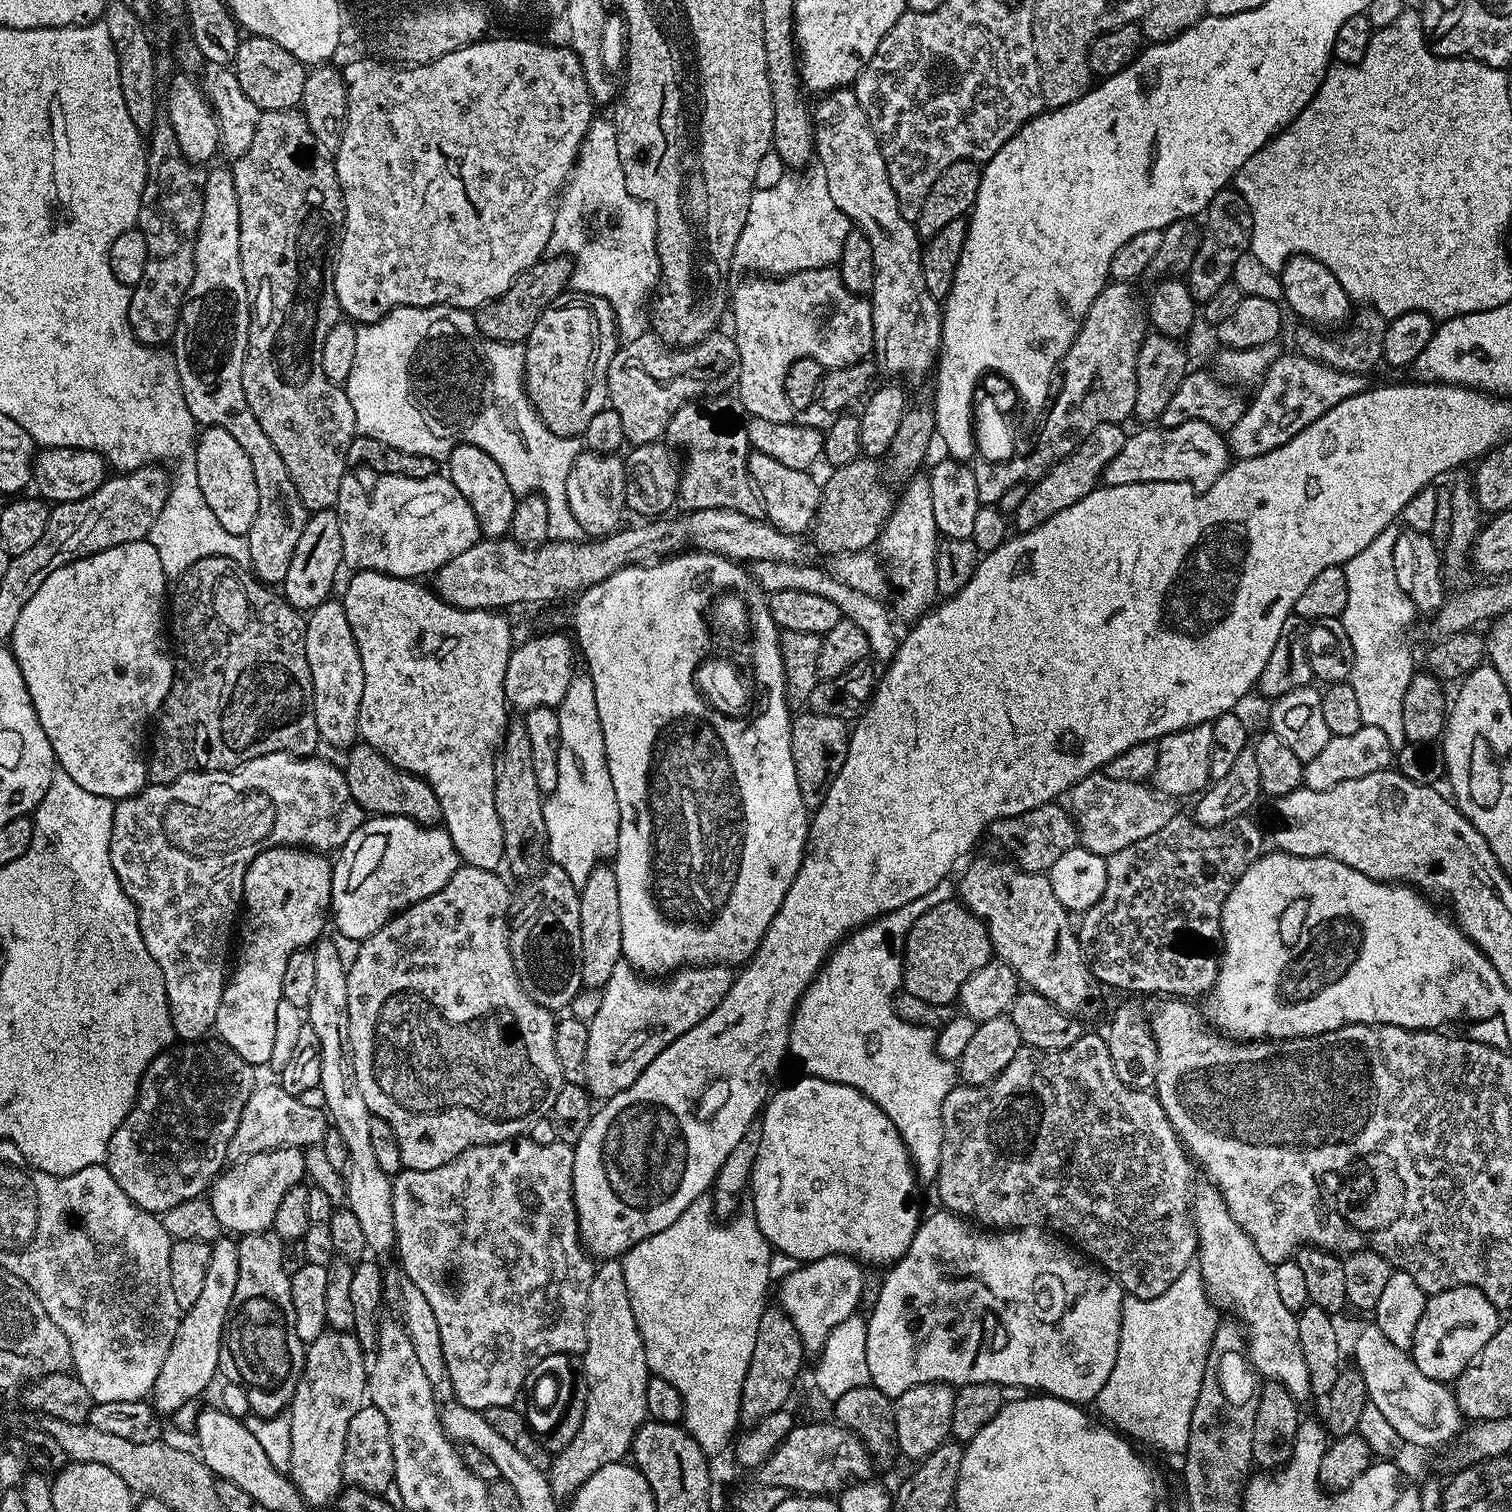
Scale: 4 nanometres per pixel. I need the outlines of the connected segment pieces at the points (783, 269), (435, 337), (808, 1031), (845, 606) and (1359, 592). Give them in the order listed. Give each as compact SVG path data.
M819 166L812 167L799 174L785 174L782 182L778 182L778 186L770 186L770 190L756 188L753 191L750 210L746 214L746 222L736 247L734 264L737 269L752 268L748 270L779 278L789 276L791 272L831 268L839 261L846 234L853 231L854 225L846 214L842 214L842 210L838 210L834 198L830 198L830 186L826 186L826 170Z
M439 304L433 308L395 308L388 312L378 322L373 324L361 324L356 329L358 342L354 349L354 366L350 366L350 378L346 385L346 391L350 398L350 406L354 406L354 418L356 419L356 431L366 438L378 438L378 442L386 442L386 446L394 446L394 450L406 450L406 454L422 454L434 458L437 462L443 461L451 454L457 444L473 444L478 450L486 450L498 466L502 466L502 474L506 474L506 482L510 482L510 490L516 497L539 493L544 497L546 506L550 510L549 537L552 540L567 540L576 542L585 535L582 526L574 519L570 510L570 502L566 502L566 478L570 475L570 466L574 458L582 450L582 444L577 437L559 436L549 430L542 422L542 418L532 408L530 398L524 393L524 344L503 344L497 340L491 340L481 336L476 317L467 308L445 308Z
M943 883L938 885L934 890L930 890L930 894L926 894L922 898L918 898L914 902L910 902L906 906L902 906L898 910L888 912L885 916L878 916L871 924L865 924L863 928L856 929L851 936L844 937L833 950L832 955L824 962L824 967L814 979L812 984L804 992L804 997L800 999L800 1004L796 1007L796 1013L792 1015L792 1027L788 1029L788 1051L798 1063L804 1067L803 1071L810 1076L817 1076L823 1080L830 1082L842 1082L846 1086L854 1086L858 1090L862 1090L862 1094L866 1094L875 1102L885 1114L890 1118L890 1122L894 1122L894 1126L900 1131L900 1137L903 1138L904 1144L908 1148L908 1155L911 1156L913 1165L921 1177L924 1176L928 1182L935 1181L936 1175L940 1172L940 1147L942 1146L942 1102L946 1098L946 1094L950 1094L950 1090L955 1088L958 1083L958 1068L953 1061L944 1060L943 1057L936 1052L936 1036L934 1032L928 1028L919 1028L910 1022L904 1021L893 1007L893 999L898 992L901 991L902 981L904 979L904 945L908 939L908 931L914 926L914 922L920 917L927 908L933 908L949 899L949 885Z
M757 560L751 565L750 571L765 593L771 594L778 590L806 590L806 594L818 594L822 598L830 598L830 602L838 606L843 619L858 622L862 634L866 634L868 650L873 657L877 656L878 659L884 660L883 662L888 662L896 653L898 632L896 636L896 628L892 625L893 617L890 612L890 617L888 617L887 610L880 605L881 601L877 597L867 596L862 594L862 590L854 590L846 586L842 581L836 579L831 571L824 569L823 572L820 568L807 568L804 562L787 564L777 560Z
M1395 527L1382 530L1366 550L1358 550L1342 565L1346 574L1346 610L1342 610L1339 619L1346 626L1354 650L1355 662L1348 683L1357 695L1364 725L1382 730L1390 738L1392 748L1399 750L1406 743L1401 724L1402 699L1416 673L1412 652L1404 641L1404 628L1411 626L1418 613L1394 574L1396 534Z

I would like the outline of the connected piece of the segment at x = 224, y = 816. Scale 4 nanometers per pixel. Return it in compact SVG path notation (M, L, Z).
M275 752L274 754L266 754L262 758L254 758L250 762L243 764L241 768L234 768L227 772L187 772L182 774L174 782L169 784L148 784L138 794L134 794L130 798L125 800L115 801L116 809L114 810L114 822L112 823L112 833L110 834L110 866L114 866L114 874L118 874L118 882L122 886L122 890L130 898L130 902L134 902L136 907L136 913L138 914L138 926L142 930L142 942L146 942L146 950L150 950L150 958L154 958L154 962L158 962L158 966L162 970L164 975L164 981L166 982L166 998L168 999L168 1009L172 1015L172 1030L177 1037L180 1036L181 1041L184 1042L200 1042L207 1032L211 1033L216 1027L216 1019L218 1018L218 1006L222 1003L222 990L226 983L226 977L230 972L230 956L228 960L228 943L233 943L234 929L238 924L238 917L242 912L242 901L244 898L244 879L246 878L246 870L250 866L250 862L254 862L254 858L262 851L262 846L271 842L276 846L311 846L315 851L321 854L332 854L337 850L344 847L344 844L350 838L350 834L354 834L354 830L358 830L360 825L364 823L366 819L366 813L364 809L358 806L358 802L354 802L354 798L350 794L350 786L346 786L346 778L343 771L339 767L336 768L332 764L327 764L324 760L316 760L315 755L311 756L292 756L289 752Z

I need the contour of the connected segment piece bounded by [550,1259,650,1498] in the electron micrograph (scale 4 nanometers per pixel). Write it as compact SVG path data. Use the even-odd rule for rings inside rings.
M606 1260L596 1264L596 1273L590 1282L586 1346L582 1353L586 1382L586 1400L579 1413L578 1434L574 1442L555 1453L550 1469L553 1494L557 1498L571 1498L584 1487L590 1474L598 1474L602 1466L619 1464L632 1451L636 1431L649 1419L646 1410L648 1363L630 1310L630 1294L626 1294L626 1278L620 1260Z

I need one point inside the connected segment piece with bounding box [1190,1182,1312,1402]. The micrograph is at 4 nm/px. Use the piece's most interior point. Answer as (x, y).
(1237, 1278)

